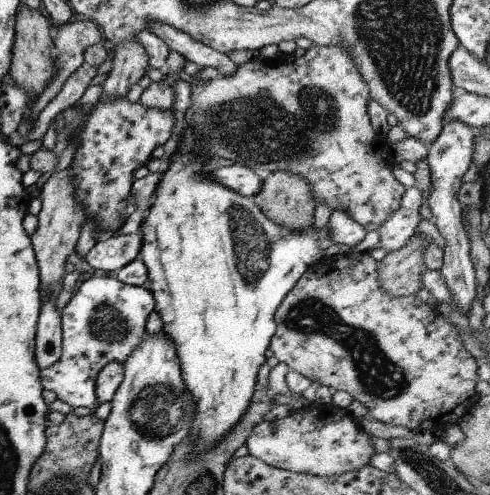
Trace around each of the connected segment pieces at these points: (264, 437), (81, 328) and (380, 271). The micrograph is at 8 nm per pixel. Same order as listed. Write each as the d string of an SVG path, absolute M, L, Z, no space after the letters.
M306 406L293 410L279 420L264 420L255 424L244 444L249 455L269 466L297 474L330 477L367 466L369 458L375 454L373 439L344 412Z
M95 273L83 281L71 300L62 308L61 325L61 352L58 359L49 368L39 372L39 384L44 389L51 390L56 398L71 406L71 408L85 407L94 410L98 405L95 396L95 379L101 368L109 362L123 364L129 354L141 344L141 336L145 336L145 322L154 308L153 296L147 288L123 284L116 278L102 273Z
M415 232L409 238L409 242L405 246L395 250L393 252L387 253L381 261L377 262L377 282L381 284L381 290L393 298L399 297L409 297L414 296L422 286L421 278L423 278L424 272L426 271L426 266L423 262L423 248L427 244L433 242L429 239L429 236L421 234L421 232Z

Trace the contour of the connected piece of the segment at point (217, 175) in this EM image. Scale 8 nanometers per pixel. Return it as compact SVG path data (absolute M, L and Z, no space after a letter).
M237 163L209 171L209 176L217 184L245 197L257 194L261 190L261 184L263 184L263 179L257 176L251 168L240 166Z

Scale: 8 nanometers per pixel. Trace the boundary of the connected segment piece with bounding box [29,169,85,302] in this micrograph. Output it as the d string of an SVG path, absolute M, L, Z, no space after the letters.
M59 170L43 183L39 193L41 208L37 213L37 226L29 236L33 256L39 271L39 300L45 298L56 300L60 296L61 282L63 282L63 264L67 257L74 251L75 242L79 238L79 229L85 221L81 202L73 196L73 184L69 180L69 170Z

